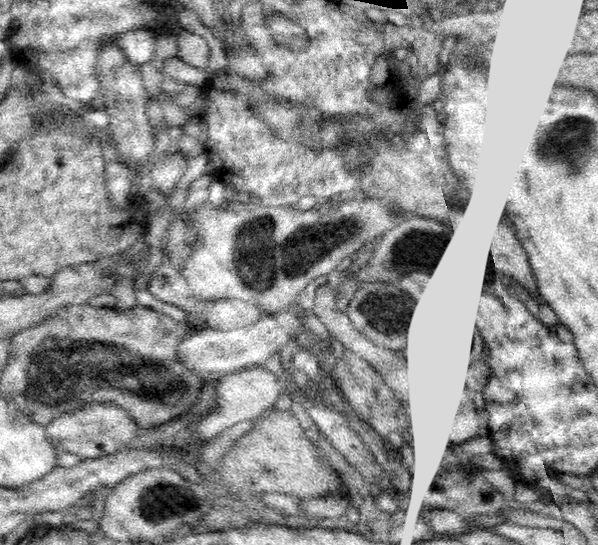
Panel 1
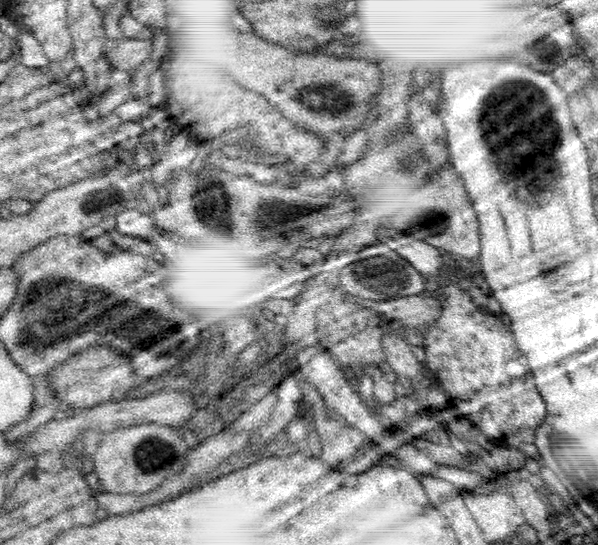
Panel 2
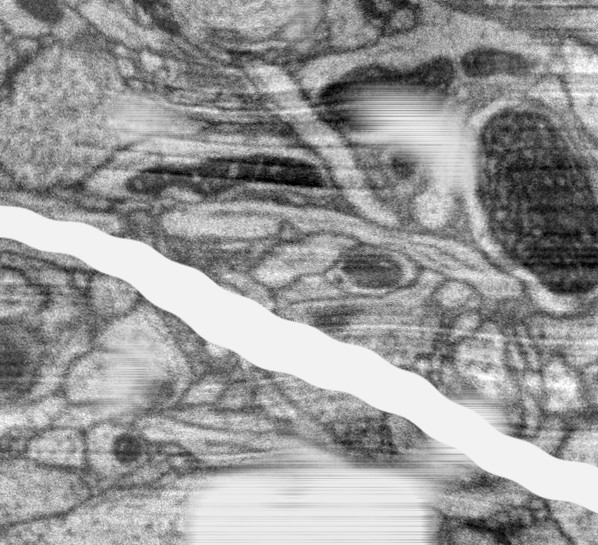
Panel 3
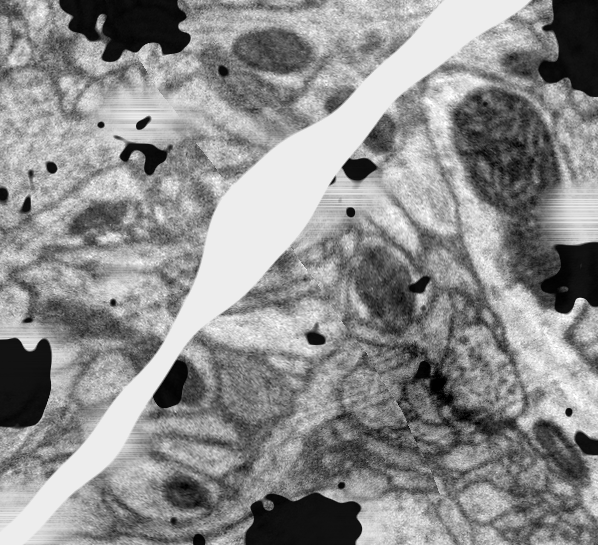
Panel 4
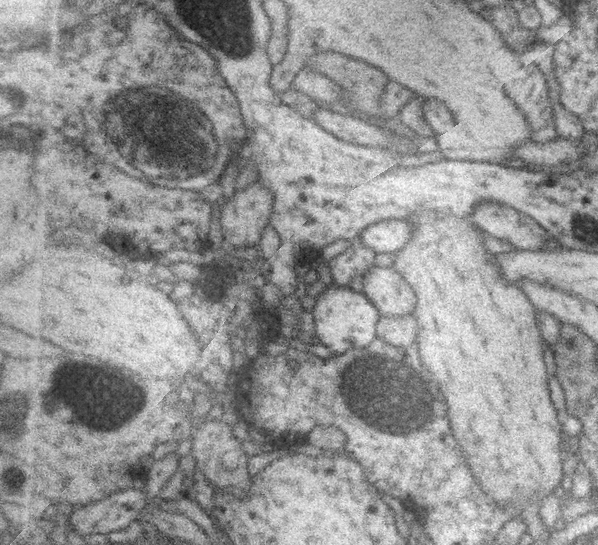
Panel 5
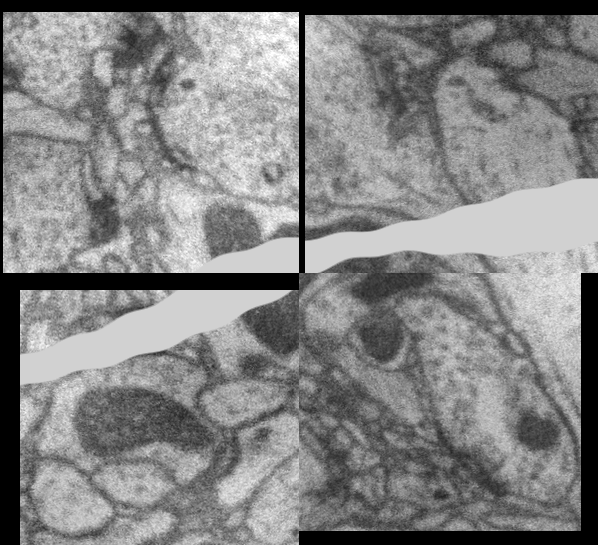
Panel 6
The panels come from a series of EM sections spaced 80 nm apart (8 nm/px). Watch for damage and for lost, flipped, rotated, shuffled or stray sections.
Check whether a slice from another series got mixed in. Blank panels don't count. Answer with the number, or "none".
5

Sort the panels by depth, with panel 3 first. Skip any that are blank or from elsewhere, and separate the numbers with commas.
3, 4, 2, 1, 6

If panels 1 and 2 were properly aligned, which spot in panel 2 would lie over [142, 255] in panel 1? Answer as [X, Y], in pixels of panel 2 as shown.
[115, 190]

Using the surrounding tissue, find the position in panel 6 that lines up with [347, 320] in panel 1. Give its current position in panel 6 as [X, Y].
[342, 344]

